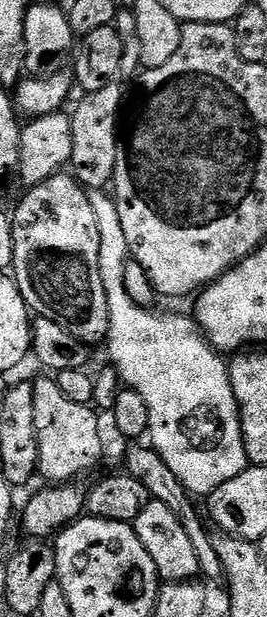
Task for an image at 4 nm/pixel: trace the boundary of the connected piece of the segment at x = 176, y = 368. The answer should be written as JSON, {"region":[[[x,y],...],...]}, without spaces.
{"region":[[[150,308],[111,309],[108,347],[119,379],[143,397],[148,408],[149,445],[176,472],[176,480],[191,495],[209,496],[220,484],[236,480],[247,468],[246,449],[242,439],[242,421],[238,415],[236,396],[232,392],[227,359],[206,341],[197,321],[182,314],[153,314]]]}

